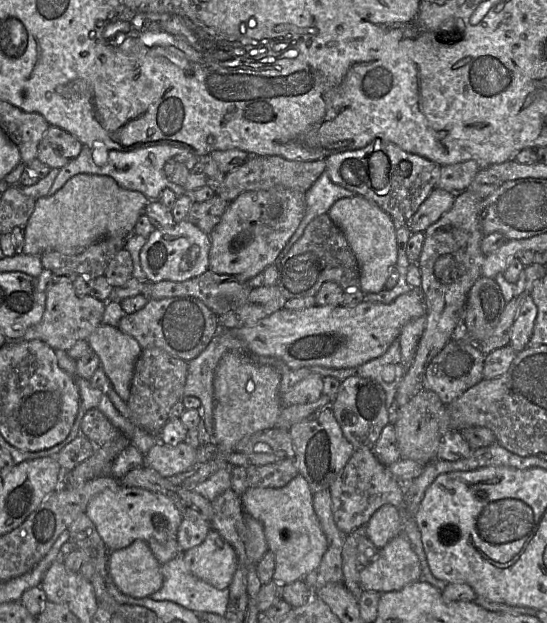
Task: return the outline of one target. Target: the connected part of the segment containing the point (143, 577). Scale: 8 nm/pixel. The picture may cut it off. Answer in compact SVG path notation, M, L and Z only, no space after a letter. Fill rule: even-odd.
M135 540L124 549L111 551L108 572L123 594L137 599L150 597L163 585L161 564L143 540Z

